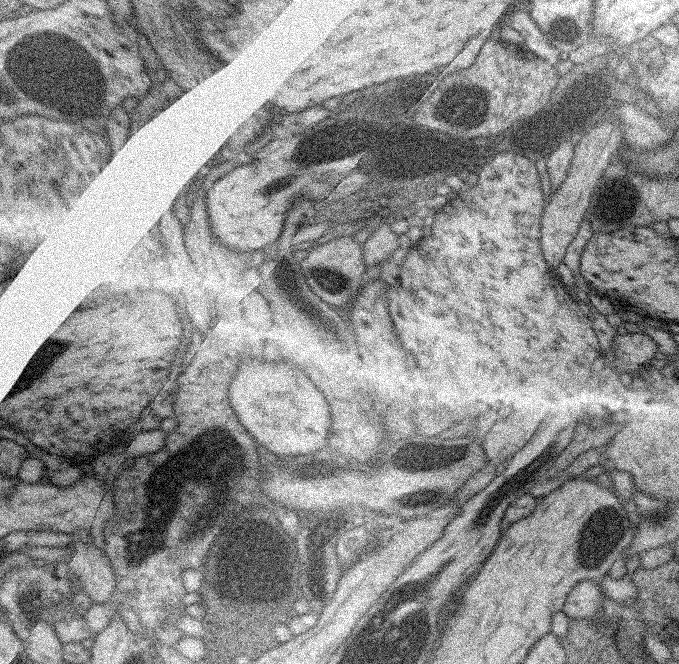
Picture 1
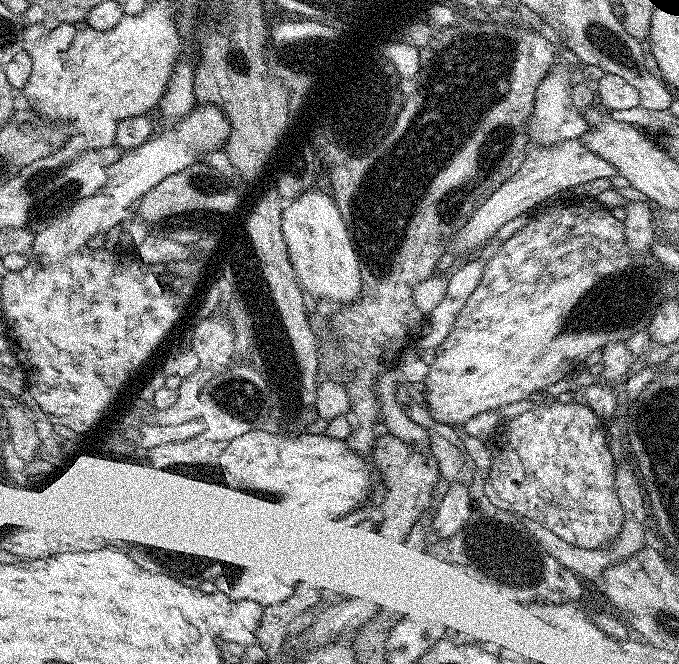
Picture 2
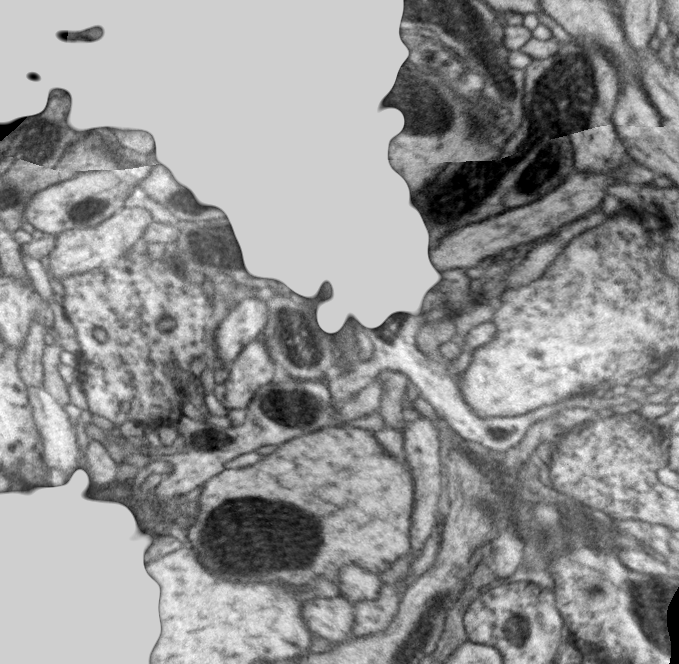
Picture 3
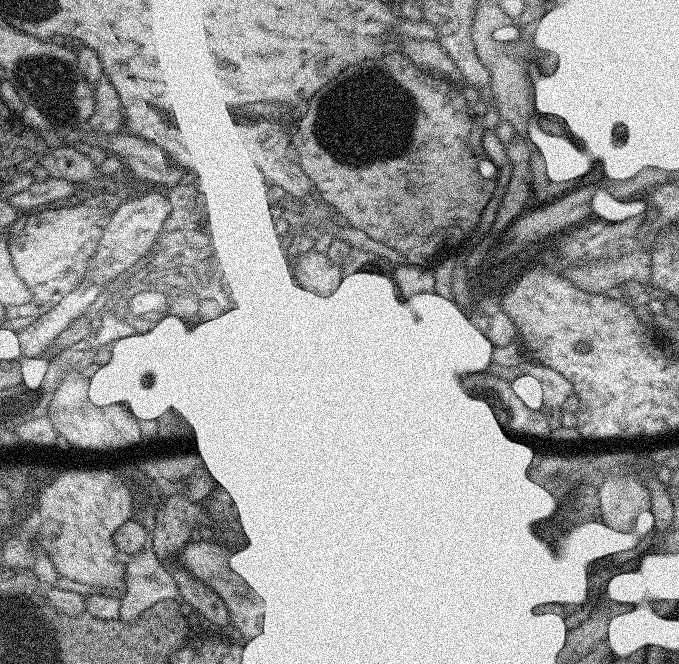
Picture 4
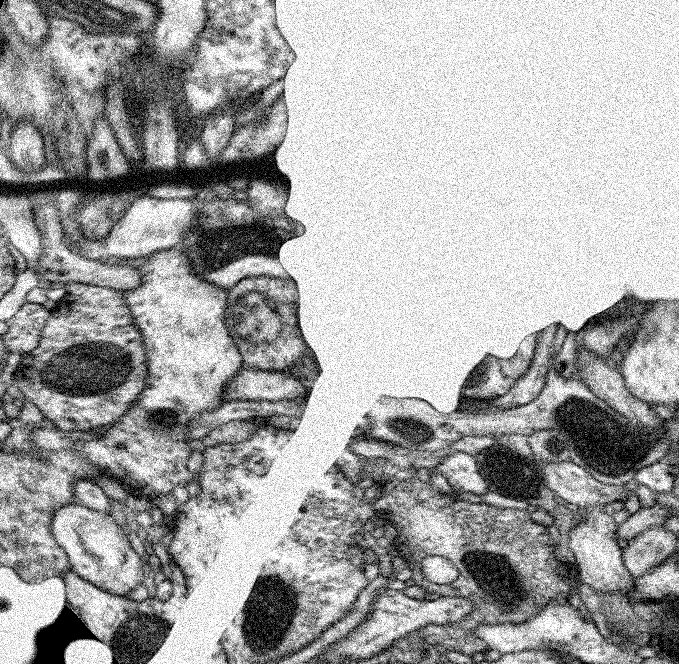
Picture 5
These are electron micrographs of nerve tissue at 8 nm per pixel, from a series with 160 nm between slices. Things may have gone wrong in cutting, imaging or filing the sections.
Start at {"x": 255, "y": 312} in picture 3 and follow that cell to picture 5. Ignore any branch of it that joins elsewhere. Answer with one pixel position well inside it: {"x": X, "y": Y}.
{"x": 459, "y": 468}

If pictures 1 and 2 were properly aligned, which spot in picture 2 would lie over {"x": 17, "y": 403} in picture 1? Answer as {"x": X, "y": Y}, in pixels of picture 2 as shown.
{"x": 625, "y": 250}

